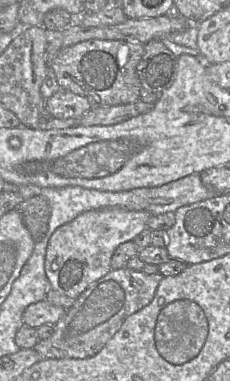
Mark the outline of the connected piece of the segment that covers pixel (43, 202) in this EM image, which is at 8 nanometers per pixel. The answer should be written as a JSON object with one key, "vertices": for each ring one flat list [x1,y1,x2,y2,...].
{"vertices":[[33,196,22,200,16,208,34,242,46,234,50,217,50,204,43,196]]}

